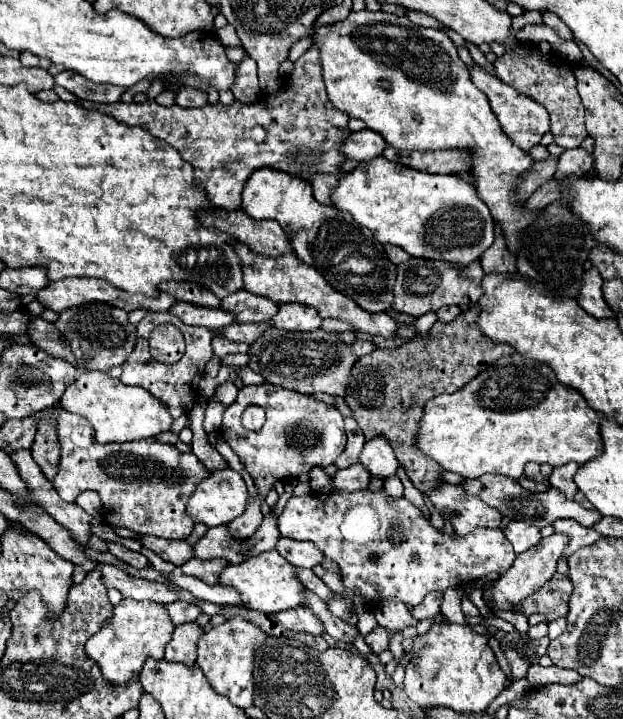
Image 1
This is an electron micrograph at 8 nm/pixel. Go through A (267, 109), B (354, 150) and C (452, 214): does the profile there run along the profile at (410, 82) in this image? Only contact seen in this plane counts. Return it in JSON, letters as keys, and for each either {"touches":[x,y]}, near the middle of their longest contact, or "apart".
{"A":{"touches":[325,84]},"B":{"touches":[379,133]},"C":{"touches":[484,204]}}

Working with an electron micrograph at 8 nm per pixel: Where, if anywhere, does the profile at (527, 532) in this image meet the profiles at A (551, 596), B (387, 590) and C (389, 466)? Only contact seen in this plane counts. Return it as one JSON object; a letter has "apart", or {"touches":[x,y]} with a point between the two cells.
{"A":"apart","B":{"touches":[510,542]},"C":"apart"}

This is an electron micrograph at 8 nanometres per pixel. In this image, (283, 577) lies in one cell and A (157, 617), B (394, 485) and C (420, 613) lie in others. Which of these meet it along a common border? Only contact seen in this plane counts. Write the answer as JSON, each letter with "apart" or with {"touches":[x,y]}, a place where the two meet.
{"A":"apart","B":"apart","C":"apart"}

